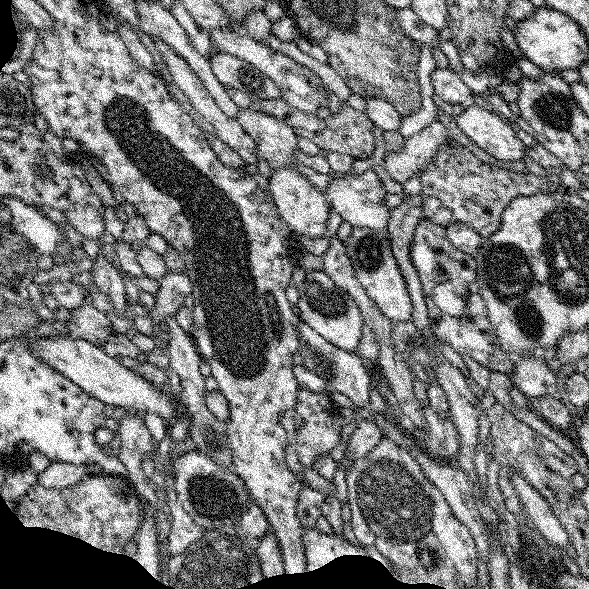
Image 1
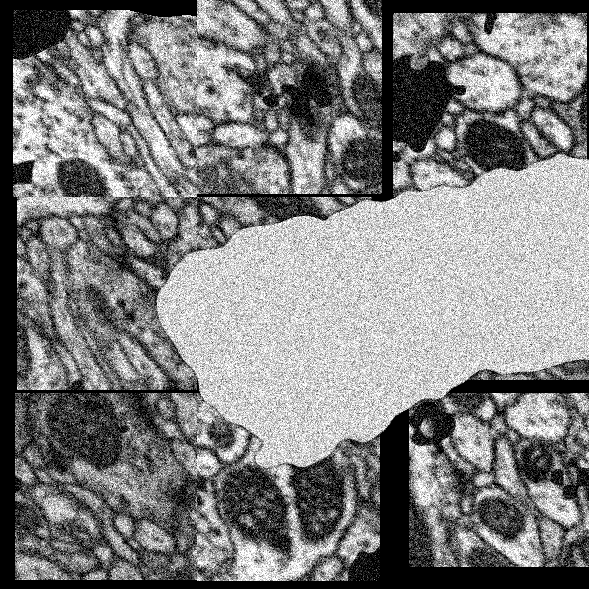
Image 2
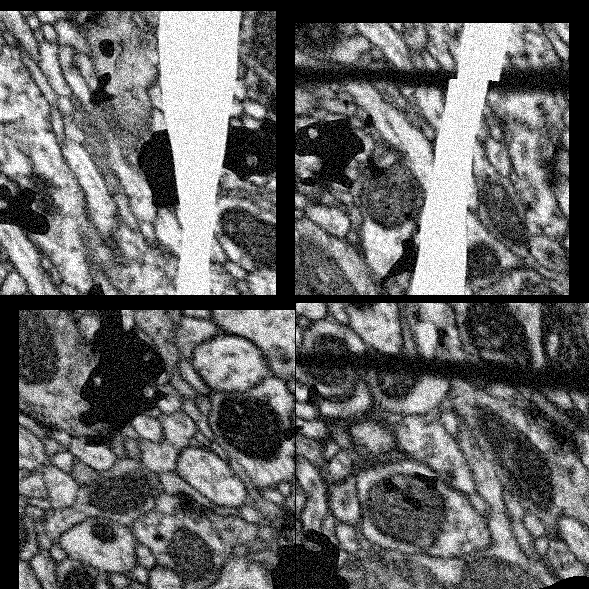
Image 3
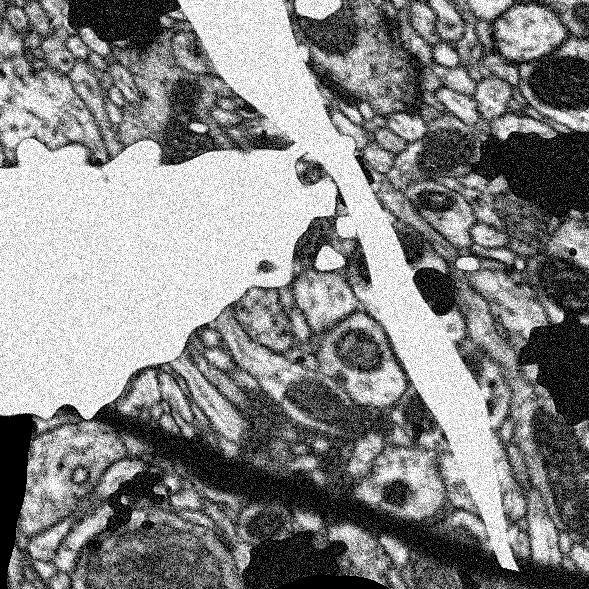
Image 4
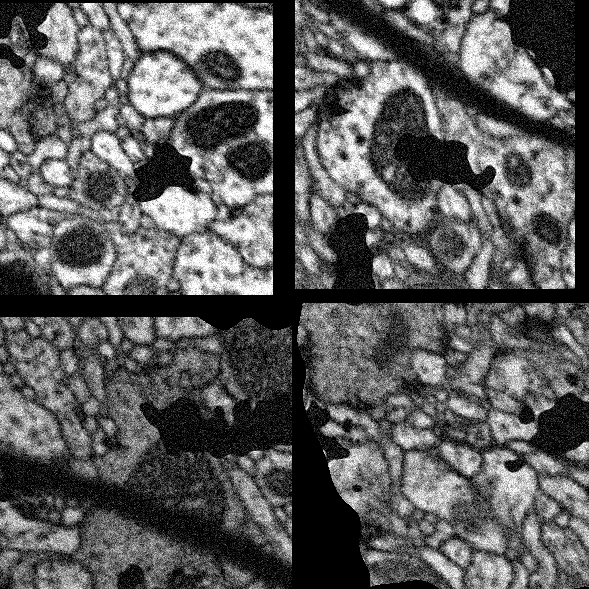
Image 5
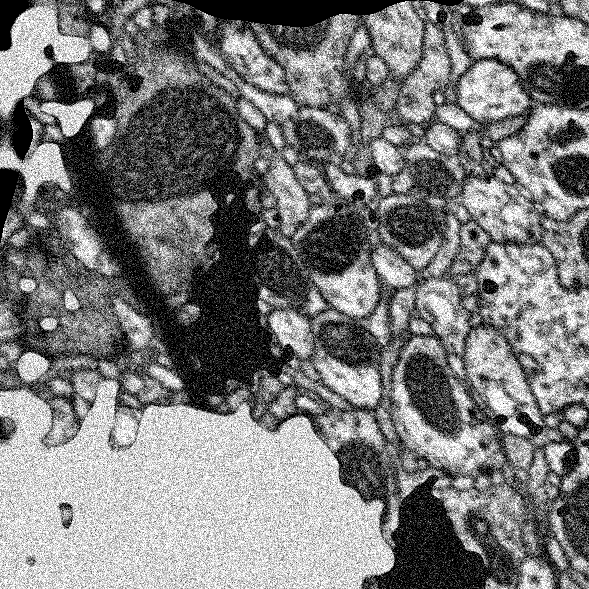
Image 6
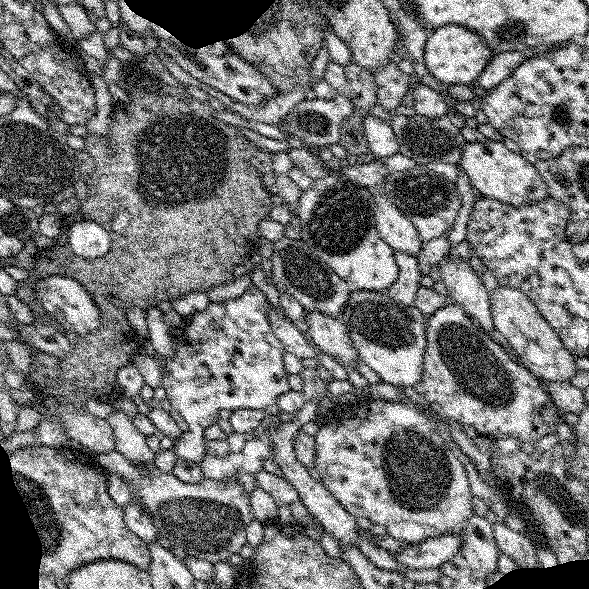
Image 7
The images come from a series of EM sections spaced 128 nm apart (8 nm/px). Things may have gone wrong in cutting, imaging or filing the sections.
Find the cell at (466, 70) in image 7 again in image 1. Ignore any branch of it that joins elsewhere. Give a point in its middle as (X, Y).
(550, 39)

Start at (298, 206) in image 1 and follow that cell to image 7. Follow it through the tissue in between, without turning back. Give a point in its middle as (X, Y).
(328, 333)

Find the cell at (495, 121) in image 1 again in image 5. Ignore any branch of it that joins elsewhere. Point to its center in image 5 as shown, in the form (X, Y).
(175, 203)

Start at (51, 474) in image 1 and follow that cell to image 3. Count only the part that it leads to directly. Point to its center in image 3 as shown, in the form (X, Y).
(332, 219)

